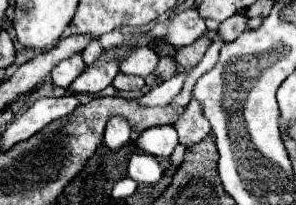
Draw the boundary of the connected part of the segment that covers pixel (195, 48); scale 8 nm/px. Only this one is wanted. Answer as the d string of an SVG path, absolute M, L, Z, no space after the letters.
M203 35L193 45L187 45L187 47L177 49L175 59L177 59L179 65L183 65L189 71L189 69L193 69L201 61L201 57L205 55L205 51L207 51L209 45L211 45L211 39L207 35Z

